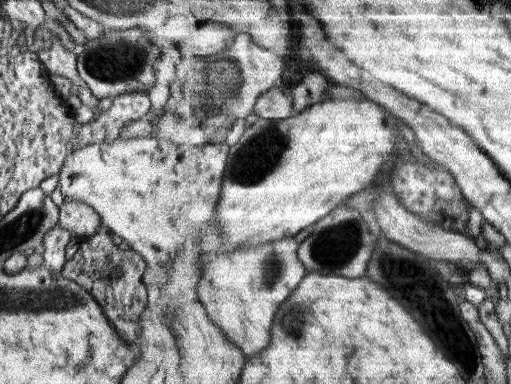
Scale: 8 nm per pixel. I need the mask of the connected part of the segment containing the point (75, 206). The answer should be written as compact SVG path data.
M64 198L60 205L59 225L73 236L82 238L99 232L103 223L100 221L100 215L90 205Z

